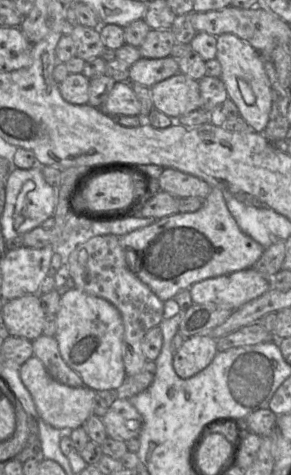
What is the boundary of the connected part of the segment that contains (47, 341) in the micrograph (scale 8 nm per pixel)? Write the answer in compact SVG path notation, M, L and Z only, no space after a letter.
M41 335L32 341L33 356L44 365L48 374L57 382L70 386L85 386L82 378L62 359L55 337Z

